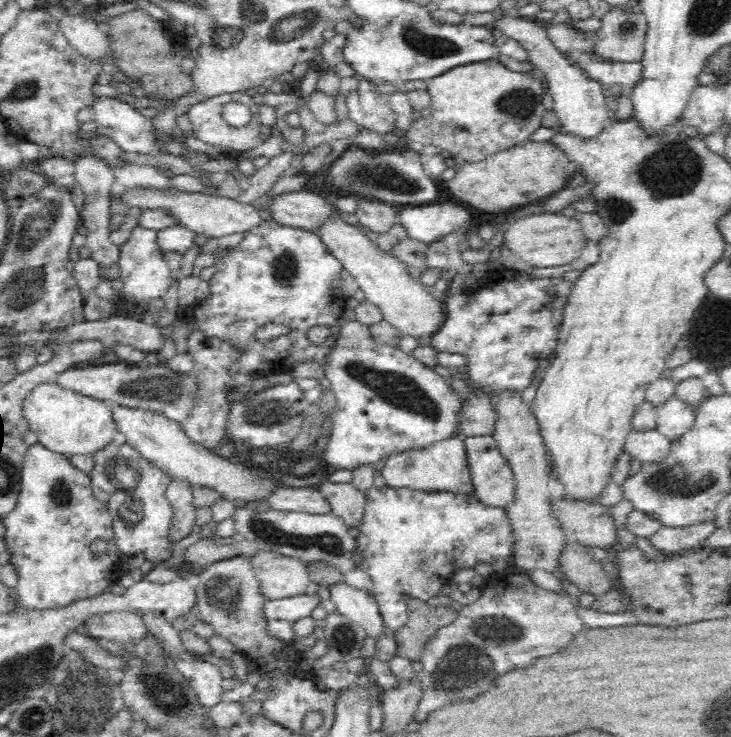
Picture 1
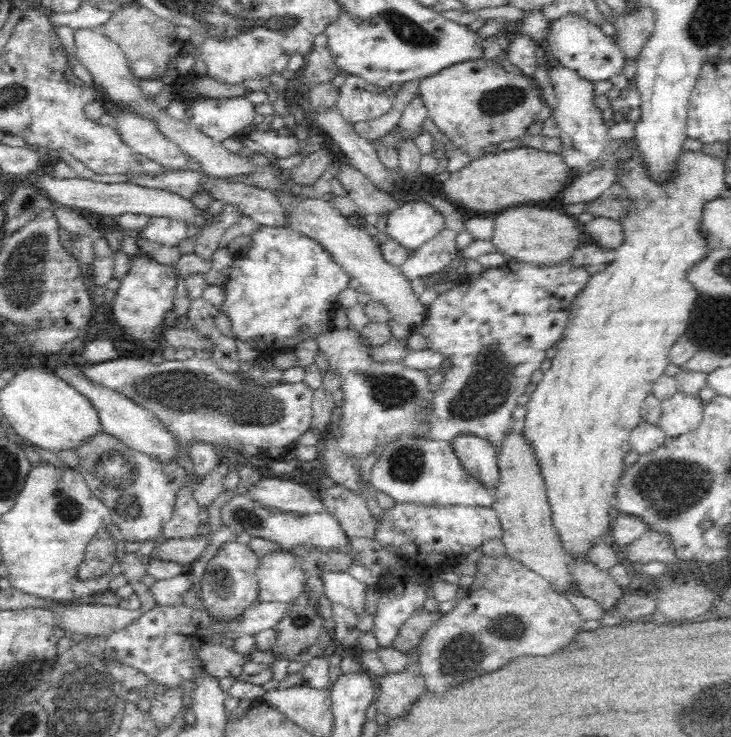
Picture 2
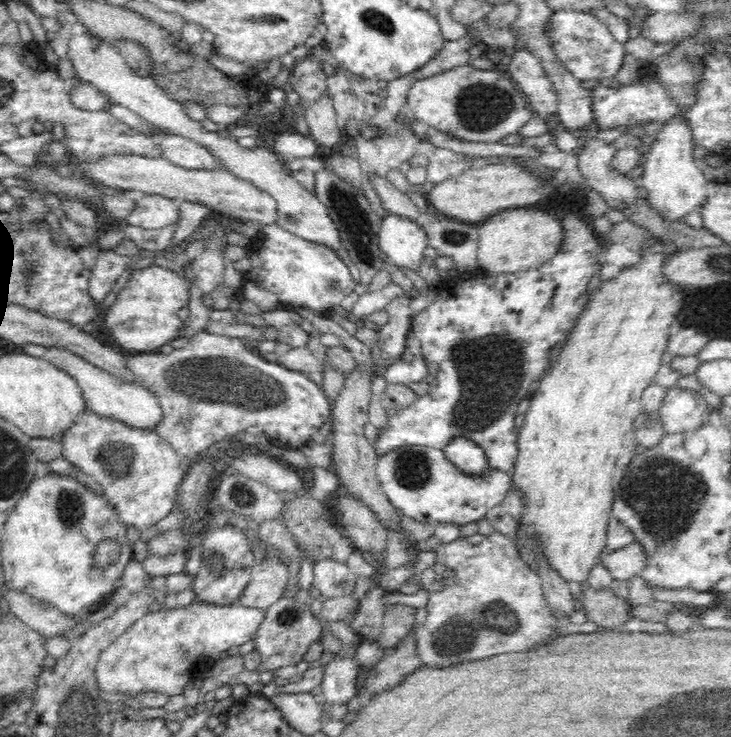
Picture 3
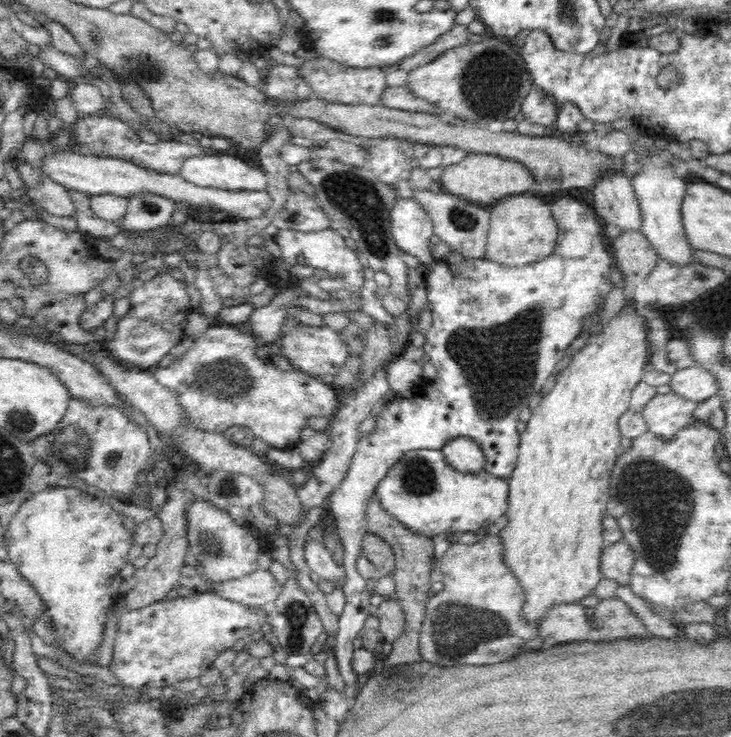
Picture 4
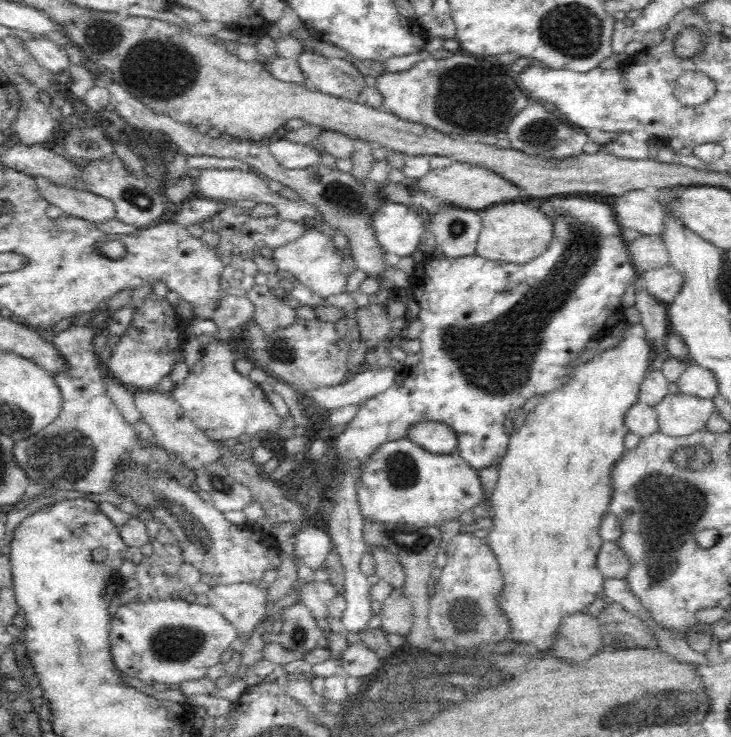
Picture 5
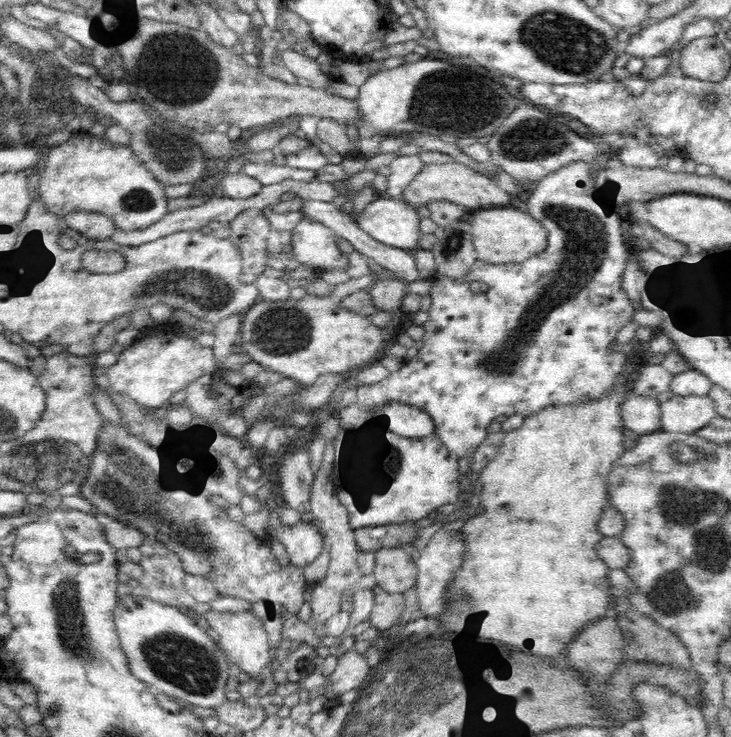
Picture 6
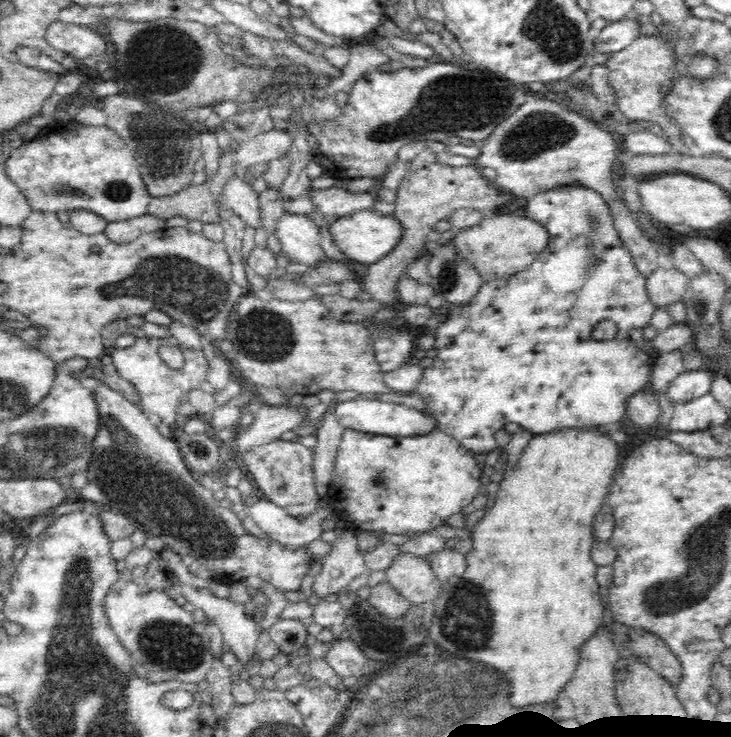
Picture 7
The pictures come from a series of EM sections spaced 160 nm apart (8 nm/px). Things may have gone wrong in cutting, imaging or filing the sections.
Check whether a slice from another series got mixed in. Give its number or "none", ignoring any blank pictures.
none

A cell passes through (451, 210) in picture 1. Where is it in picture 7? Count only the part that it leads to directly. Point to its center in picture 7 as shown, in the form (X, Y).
(368, 235)

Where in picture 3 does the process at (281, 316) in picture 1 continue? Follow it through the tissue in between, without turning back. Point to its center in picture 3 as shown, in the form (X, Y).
(288, 272)

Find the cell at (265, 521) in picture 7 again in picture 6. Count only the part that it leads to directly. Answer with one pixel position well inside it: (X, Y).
(304, 546)

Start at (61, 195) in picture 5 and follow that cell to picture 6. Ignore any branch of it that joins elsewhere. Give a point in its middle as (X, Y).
(95, 226)

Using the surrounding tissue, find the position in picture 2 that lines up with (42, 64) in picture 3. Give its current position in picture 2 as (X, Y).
(48, 72)

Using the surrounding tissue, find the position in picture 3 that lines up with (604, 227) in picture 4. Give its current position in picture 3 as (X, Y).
(610, 224)

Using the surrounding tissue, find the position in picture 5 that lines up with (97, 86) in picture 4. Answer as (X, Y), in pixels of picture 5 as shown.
(105, 89)

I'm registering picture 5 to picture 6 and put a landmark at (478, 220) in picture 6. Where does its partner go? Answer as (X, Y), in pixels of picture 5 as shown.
(476, 222)

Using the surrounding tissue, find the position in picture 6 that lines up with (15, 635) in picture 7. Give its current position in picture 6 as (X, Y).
(17, 631)

